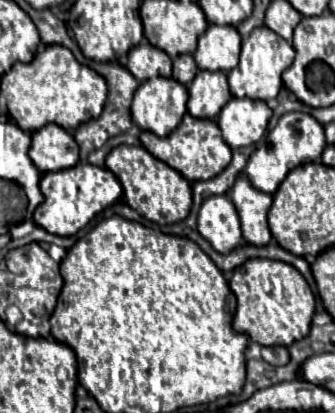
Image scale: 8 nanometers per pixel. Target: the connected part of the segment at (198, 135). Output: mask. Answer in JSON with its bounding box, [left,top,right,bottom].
[140,114,232,180]

